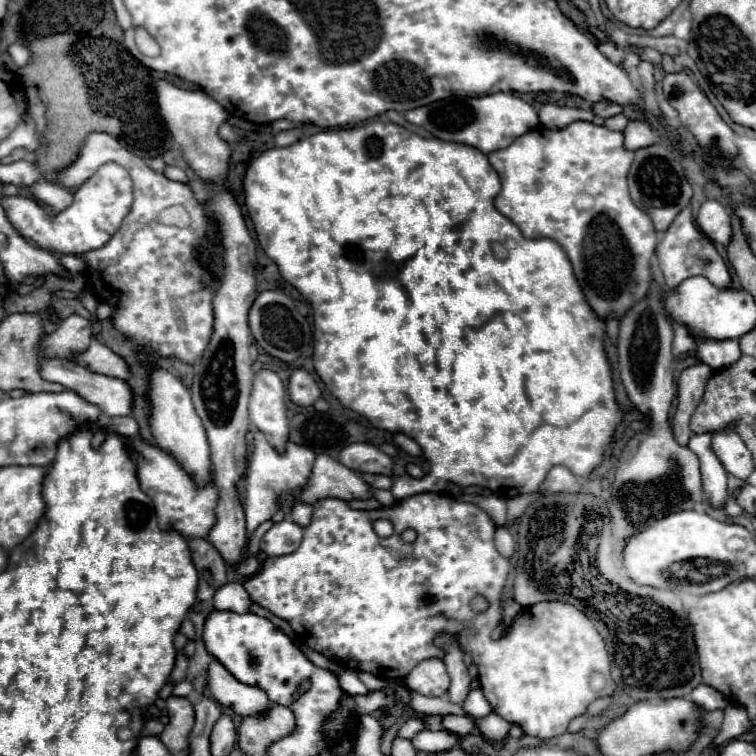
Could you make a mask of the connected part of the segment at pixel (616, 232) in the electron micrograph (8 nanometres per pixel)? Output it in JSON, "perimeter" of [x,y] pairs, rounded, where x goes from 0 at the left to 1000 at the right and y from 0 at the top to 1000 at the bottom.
{"perimeter":[[[757,160],[746,171],[709,168],[693,176],[693,181],[685,181],[675,194],[646,205],[646,213],[664,239],[664,253],[653,263],[656,276],[683,295],[698,316],[728,313],[746,327],[780,406],[796,422],[804,422],[810,414],[823,419],[857,388],[862,372],[860,348],[868,329],[868,306],[860,287],[847,279],[831,258],[828,231],[836,208],[839,202],[825,197],[825,179],[820,173],[780,160]]]}

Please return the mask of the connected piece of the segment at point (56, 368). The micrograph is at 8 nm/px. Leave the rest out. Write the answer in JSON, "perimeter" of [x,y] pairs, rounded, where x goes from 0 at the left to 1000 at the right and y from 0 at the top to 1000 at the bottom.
{"perimeter":[[[66,475],[66,478],[56,478],[53,483],[53,493],[61,504],[71,504],[85,509],[90,517],[98,517],[101,522],[106,522],[108,528],[114,528],[116,533],[127,536],[140,552],[164,552],[164,549],[175,549],[177,541],[177,520],[169,512],[169,507],[164,501],[151,501],[151,499],[140,499],[132,493],[122,493],[119,488],[106,485],[98,478],[87,478],[87,475]]]}

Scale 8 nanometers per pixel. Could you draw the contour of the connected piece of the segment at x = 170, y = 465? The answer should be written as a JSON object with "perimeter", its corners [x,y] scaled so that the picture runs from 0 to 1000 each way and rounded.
{"perimeter":[[[188,578],[172,581],[172,589],[175,589],[175,597],[183,599],[183,604],[177,604],[177,610],[183,615],[185,644],[201,660],[212,697],[214,700],[228,697],[228,700],[238,702],[243,710],[272,710],[278,697],[283,694],[283,671],[288,663],[288,649],[286,649],[283,639],[262,647],[254,639],[251,628],[230,610],[230,604],[225,604],[212,591],[196,589]]]}

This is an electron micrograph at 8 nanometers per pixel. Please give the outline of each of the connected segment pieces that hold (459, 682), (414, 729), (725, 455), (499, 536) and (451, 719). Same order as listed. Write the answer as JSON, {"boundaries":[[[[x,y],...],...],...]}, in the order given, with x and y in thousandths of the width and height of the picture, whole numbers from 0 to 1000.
{"boundaries":[[[[582,840],[574,845],[574,851],[579,856],[585,856],[590,861],[587,866],[587,877],[590,877],[590,885],[593,885],[593,893],[595,893],[595,911],[593,911],[593,922],[598,930],[603,933],[614,933],[619,917],[624,914],[622,903],[622,893],[619,893],[619,885],[611,874],[611,861],[606,856],[603,848],[598,848],[593,840]]],[[[540,951],[540,954],[534,954],[532,962],[529,962],[529,975],[534,975],[534,978],[545,978],[545,975],[556,967],[553,959],[556,959],[556,964],[561,964],[561,956],[553,954],[553,951]]],[[[971,570],[947,573],[942,578],[942,594],[947,604],[955,610],[958,620],[976,634],[989,634],[997,623],[995,599],[984,589],[984,583]]],[[[659,697],[653,713],[656,713],[656,726],[659,726],[659,731],[661,731],[664,737],[669,737],[669,739],[677,739],[680,731],[683,731],[683,716],[680,716],[677,708],[672,705],[672,700],[669,700],[669,697]]],[[[590,946],[590,951],[585,954],[587,964],[601,970],[601,972],[619,972],[624,964],[627,964],[627,956],[622,951],[614,951],[614,948],[603,948],[603,946]]]]}

